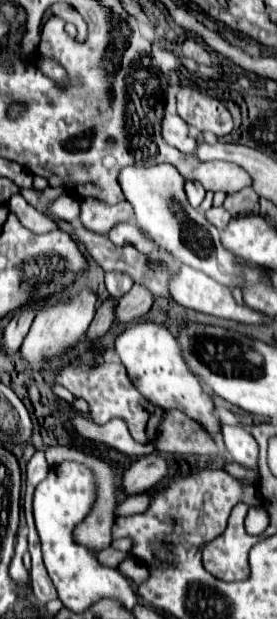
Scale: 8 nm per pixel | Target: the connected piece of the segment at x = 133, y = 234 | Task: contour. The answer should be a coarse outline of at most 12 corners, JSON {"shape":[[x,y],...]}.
{"shape":[[133,221],[113,225],[107,235],[115,245],[135,245],[143,253],[157,249]]}

